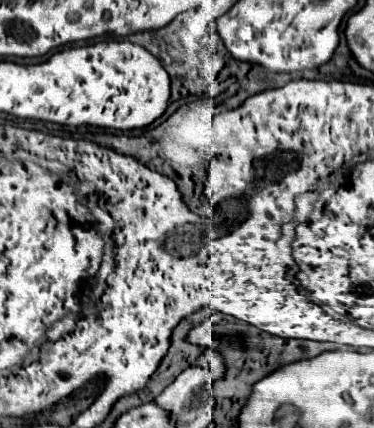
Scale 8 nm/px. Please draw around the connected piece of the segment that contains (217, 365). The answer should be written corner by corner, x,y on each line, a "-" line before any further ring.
216,351
210,353
210,373
212,379
220,379
224,375
224,359

